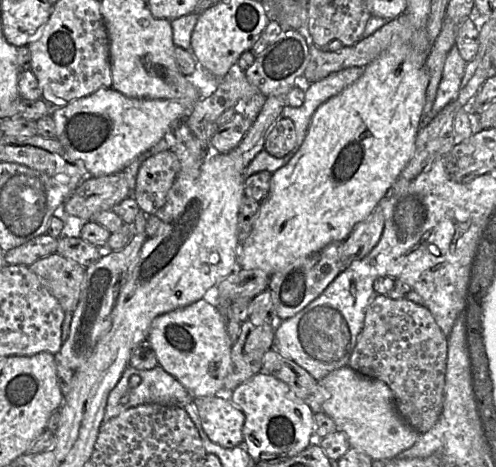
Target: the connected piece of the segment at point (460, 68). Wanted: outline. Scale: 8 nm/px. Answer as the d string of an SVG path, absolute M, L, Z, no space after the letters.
M455 44L449 51L445 60L436 98L429 113L429 121L431 121L447 104L456 99L464 76L466 63Z

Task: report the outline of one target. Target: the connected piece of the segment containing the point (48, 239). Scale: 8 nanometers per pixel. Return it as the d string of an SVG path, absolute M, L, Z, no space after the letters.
M46 234L41 235L25 244L6 251L4 258L9 265L30 266L40 258L56 253L58 243L59 237Z

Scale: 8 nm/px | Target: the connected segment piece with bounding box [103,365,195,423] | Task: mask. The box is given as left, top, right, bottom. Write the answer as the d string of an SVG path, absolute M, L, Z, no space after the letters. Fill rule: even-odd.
M157 365L153 371L138 370L136 368L127 366L116 386L108 395L103 423L117 417L122 412L136 406L143 404L159 403L165 405L178 405L183 408L186 404L192 402L193 398L186 388L171 374L166 372L160 365ZM129 395L128 402L122 404L120 399Z

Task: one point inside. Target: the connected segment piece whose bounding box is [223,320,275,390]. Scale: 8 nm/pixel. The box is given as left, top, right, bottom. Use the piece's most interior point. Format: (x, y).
(254, 341)

